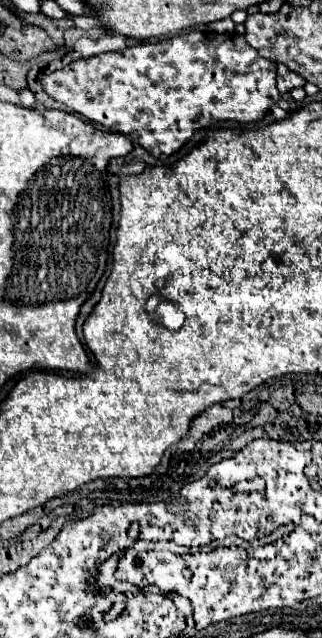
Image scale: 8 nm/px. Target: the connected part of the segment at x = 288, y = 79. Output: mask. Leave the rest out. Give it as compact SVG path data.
M278 65L278 89L280 89L280 93L288 93L294 87L304 87L304 85L306 85L306 81L298 73L292 73L286 65Z

